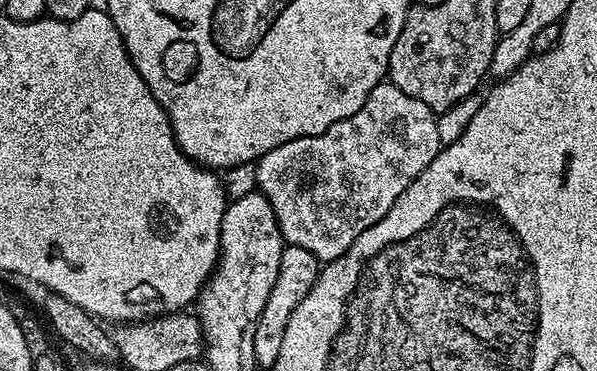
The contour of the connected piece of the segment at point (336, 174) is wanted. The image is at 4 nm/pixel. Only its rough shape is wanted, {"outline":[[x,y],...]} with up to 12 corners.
{"outline":[[384,83],[259,158],[287,245],[336,261],[433,163],[437,114]]}

